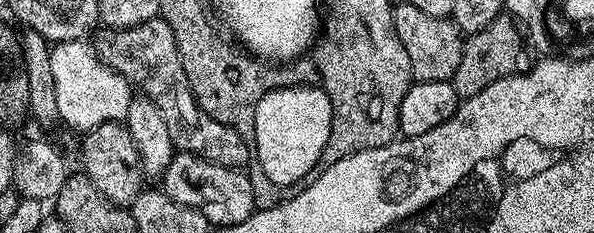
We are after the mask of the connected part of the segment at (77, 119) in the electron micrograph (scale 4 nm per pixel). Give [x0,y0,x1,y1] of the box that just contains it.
[49,40,133,135]

